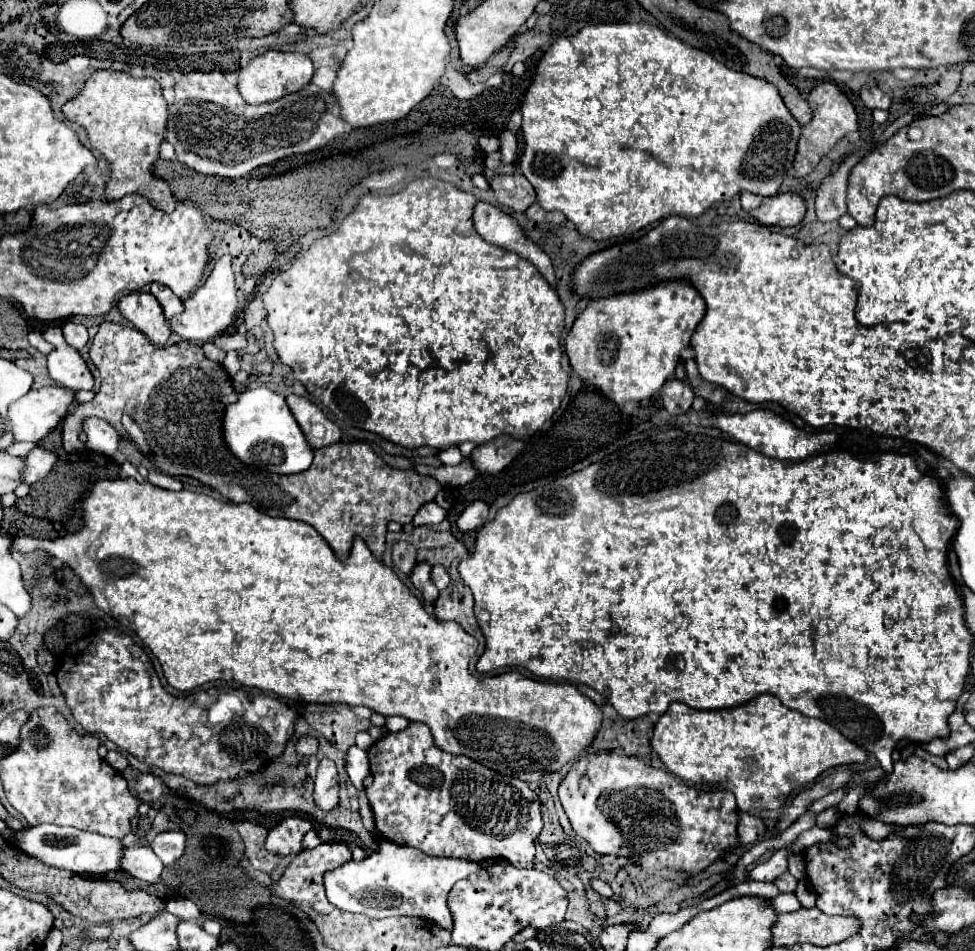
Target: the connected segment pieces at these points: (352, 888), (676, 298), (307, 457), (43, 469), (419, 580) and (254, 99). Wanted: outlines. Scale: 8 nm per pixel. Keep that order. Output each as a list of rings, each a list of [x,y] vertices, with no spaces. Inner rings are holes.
[[[382,841],[380,849],[368,855],[364,861],[348,861],[334,871],[326,871],[324,885],[328,901],[342,911],[362,913],[374,919],[392,915],[416,915],[450,931],[452,915],[448,909],[448,893],[456,881],[468,877],[476,869],[480,867],[472,861],[430,857],[420,849]]]
[[[662,281],[662,285],[638,293],[596,299],[588,303],[568,331],[566,355],[572,369],[614,403],[648,399],[674,375],[680,351],[690,345],[702,313],[706,313],[706,303],[686,281]]]
[[[264,385],[242,391],[238,401],[226,407],[224,429],[226,445],[240,461],[248,465],[260,465],[262,469],[280,475],[302,473],[312,465],[314,451],[308,445],[294,415],[290,413],[290,407],[286,405],[282,395]]]
[[[34,447],[28,457],[26,457],[26,473],[24,473],[24,481],[26,483],[36,483],[40,479],[44,479],[54,465],[58,463],[58,455],[56,451],[48,451],[42,447]]]
[[[420,561],[420,563],[414,565],[414,569],[412,569],[412,573],[410,573],[412,585],[414,585],[416,589],[420,589],[422,595],[424,595],[424,605],[434,603],[436,597],[438,597],[438,589],[434,587],[434,583],[432,583],[432,579],[430,579],[430,569],[432,569],[432,567],[430,567],[426,561]]]
[[[266,51],[264,55],[254,57],[252,61],[248,61],[246,67],[240,69],[240,81],[238,81],[238,89],[244,97],[246,103],[250,105],[260,105],[260,103],[270,103],[276,101],[284,95],[296,93],[302,87],[306,87],[312,79],[314,73],[314,65],[312,59],[304,53],[284,53],[284,51]],[[284,75],[284,79],[280,79]]]

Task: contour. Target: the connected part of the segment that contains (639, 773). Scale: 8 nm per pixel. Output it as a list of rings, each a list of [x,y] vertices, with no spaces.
[[[586,753],[560,783],[558,797],[574,833],[582,837],[592,851],[600,855],[610,853],[618,857],[628,857],[638,867],[642,867],[644,873],[674,869],[678,873],[684,873],[686,877],[694,877],[702,873],[710,863],[714,863],[722,849],[738,845],[738,807],[734,801],[734,793],[726,789],[704,791],[698,787],[690,787],[678,781],[678,777],[674,777],[672,773],[656,769],[636,757]]]

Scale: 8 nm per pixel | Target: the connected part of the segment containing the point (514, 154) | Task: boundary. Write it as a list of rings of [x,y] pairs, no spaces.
[[[504,131],[500,135],[500,143],[502,143],[502,147],[500,147],[502,160],[505,163],[514,163],[518,157],[518,141],[516,141],[516,137],[510,131]]]

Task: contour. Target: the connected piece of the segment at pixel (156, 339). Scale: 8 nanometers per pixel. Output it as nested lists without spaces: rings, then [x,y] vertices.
[[[146,291],[130,293],[120,299],[118,307],[120,307],[120,313],[132,325],[136,325],[152,343],[164,345],[168,341],[172,331],[162,313],[162,307],[158,305],[152,293],[146,293]]]

